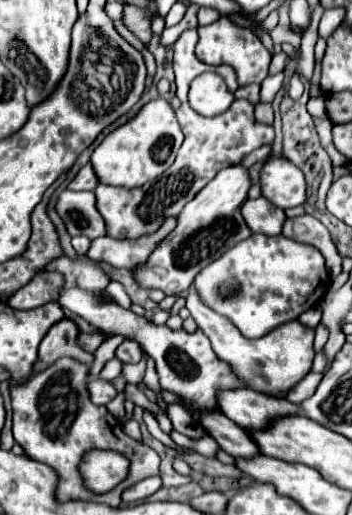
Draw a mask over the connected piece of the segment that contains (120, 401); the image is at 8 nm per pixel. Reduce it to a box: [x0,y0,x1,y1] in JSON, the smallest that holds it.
[106,393,126,419]

